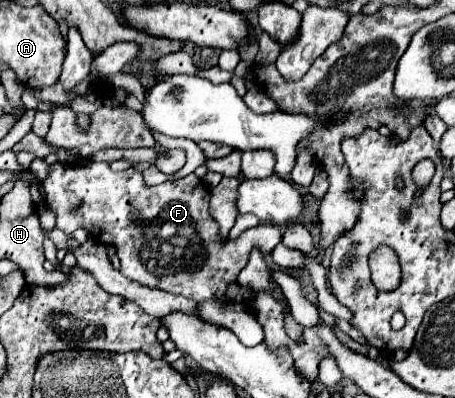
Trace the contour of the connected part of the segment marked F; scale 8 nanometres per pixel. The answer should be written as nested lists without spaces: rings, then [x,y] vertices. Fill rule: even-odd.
[[[92,162],[86,166],[58,166],[50,164],[48,176],[42,180],[42,188],[46,192],[46,204],[56,214],[56,228],[64,234],[72,234],[76,228],[84,228],[90,236],[100,244],[116,246],[120,252],[122,268],[120,272],[150,288],[160,288],[172,294],[182,294],[190,300],[218,300],[224,296],[226,286],[236,282],[236,274],[248,263],[253,248],[260,248],[262,254],[269,253],[280,240],[282,230],[274,224],[258,224],[242,232],[235,240],[220,242],[218,222],[209,212],[210,193],[196,174],[188,174],[174,182],[164,182],[158,186],[146,186],[142,182],[142,174],[134,168],[112,172],[106,162]],[[80,204],[78,212],[72,208]]]

